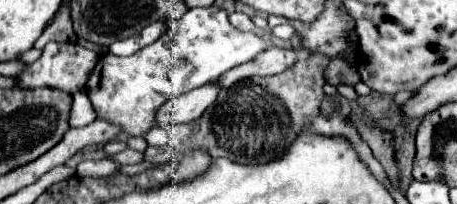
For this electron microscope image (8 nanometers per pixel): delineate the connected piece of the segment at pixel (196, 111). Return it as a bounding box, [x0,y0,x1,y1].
[157,85,219,125]

